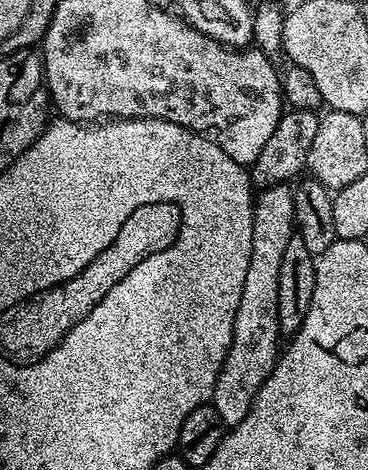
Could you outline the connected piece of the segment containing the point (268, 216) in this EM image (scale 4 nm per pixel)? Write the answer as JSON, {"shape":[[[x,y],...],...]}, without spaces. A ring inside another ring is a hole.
{"shape":[[[289,184],[265,186],[254,203],[252,255],[248,275],[244,275],[244,291],[240,291],[240,307],[236,307],[234,338],[228,347],[224,367],[216,379],[212,398],[214,410],[220,415],[223,426],[239,425],[244,415],[248,415],[260,387],[264,387],[280,356],[276,311],[276,299],[280,292],[280,262],[288,247],[288,239],[295,235],[293,188]]]}

